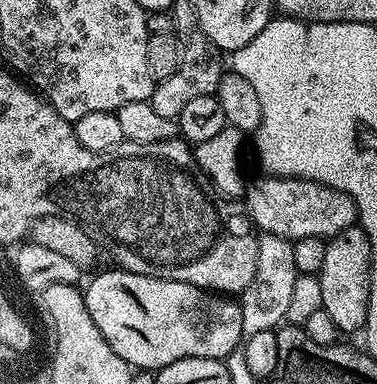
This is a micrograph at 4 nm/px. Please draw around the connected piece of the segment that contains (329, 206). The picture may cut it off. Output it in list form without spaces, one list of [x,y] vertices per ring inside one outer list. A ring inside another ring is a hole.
[[[262,177],[257,179],[256,182],[254,179],[245,191],[245,209],[250,214],[252,223],[262,233],[273,234],[292,240],[304,238],[305,236],[329,240],[345,228],[356,225],[355,201],[345,192],[341,192],[337,188],[326,186],[320,182],[310,182],[304,178]]]

